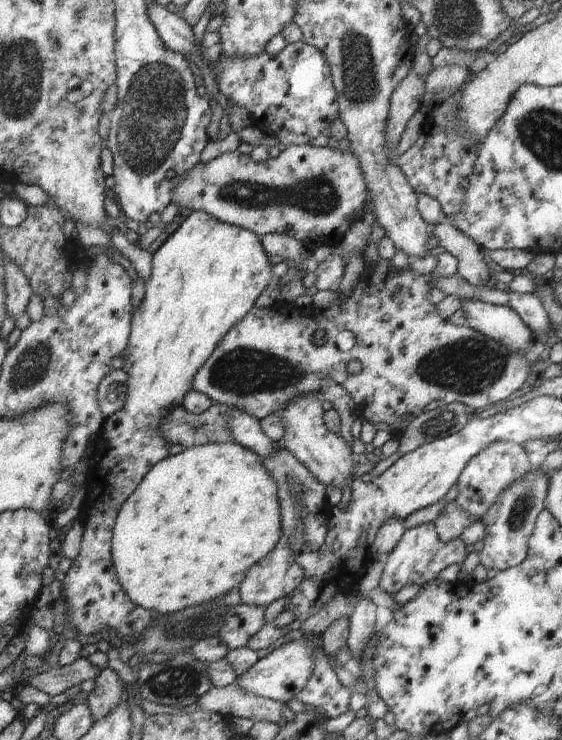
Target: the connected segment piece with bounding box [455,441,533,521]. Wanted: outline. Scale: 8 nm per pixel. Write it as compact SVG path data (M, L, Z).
M492 442L488 448L478 452L464 466L464 470L459 476L458 495L455 500L460 508L464 508L470 514L473 521L478 521L488 512L492 502L496 502L500 492L504 492L512 482L520 480L532 468L528 453L522 445L514 442Z

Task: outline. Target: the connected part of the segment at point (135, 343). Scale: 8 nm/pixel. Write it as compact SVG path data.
M199 210L192 211L153 254L152 272L145 282L144 298L137 311L133 311L128 346L120 354L124 361L122 370L128 375L121 388L125 404L103 420L100 430L93 436L91 454L87 458L87 476L83 479L87 494L77 518L84 527L84 533L79 554L70 561L61 587L68 608L65 631L70 636L95 636L109 631L128 643L144 634L144 630L164 622L164 615L138 606L122 588L112 562L112 531L120 507L142 482L143 475L157 462L170 456L172 444L164 438L164 434L160 434L160 422L172 408L182 406L184 396L193 389L192 380L200 366L204 366L232 326L236 326L254 308L258 296L273 280L272 264L266 253L257 234L224 224Z

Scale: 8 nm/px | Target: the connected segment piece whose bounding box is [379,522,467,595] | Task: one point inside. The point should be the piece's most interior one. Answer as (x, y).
(420, 555)

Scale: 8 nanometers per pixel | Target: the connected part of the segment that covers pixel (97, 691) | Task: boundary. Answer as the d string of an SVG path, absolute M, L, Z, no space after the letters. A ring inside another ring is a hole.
M102 669L95 678L95 682L96 688L88 693L86 700L88 700L87 705L94 722L98 722L118 706L120 696L122 696L122 687L125 684L114 669Z

